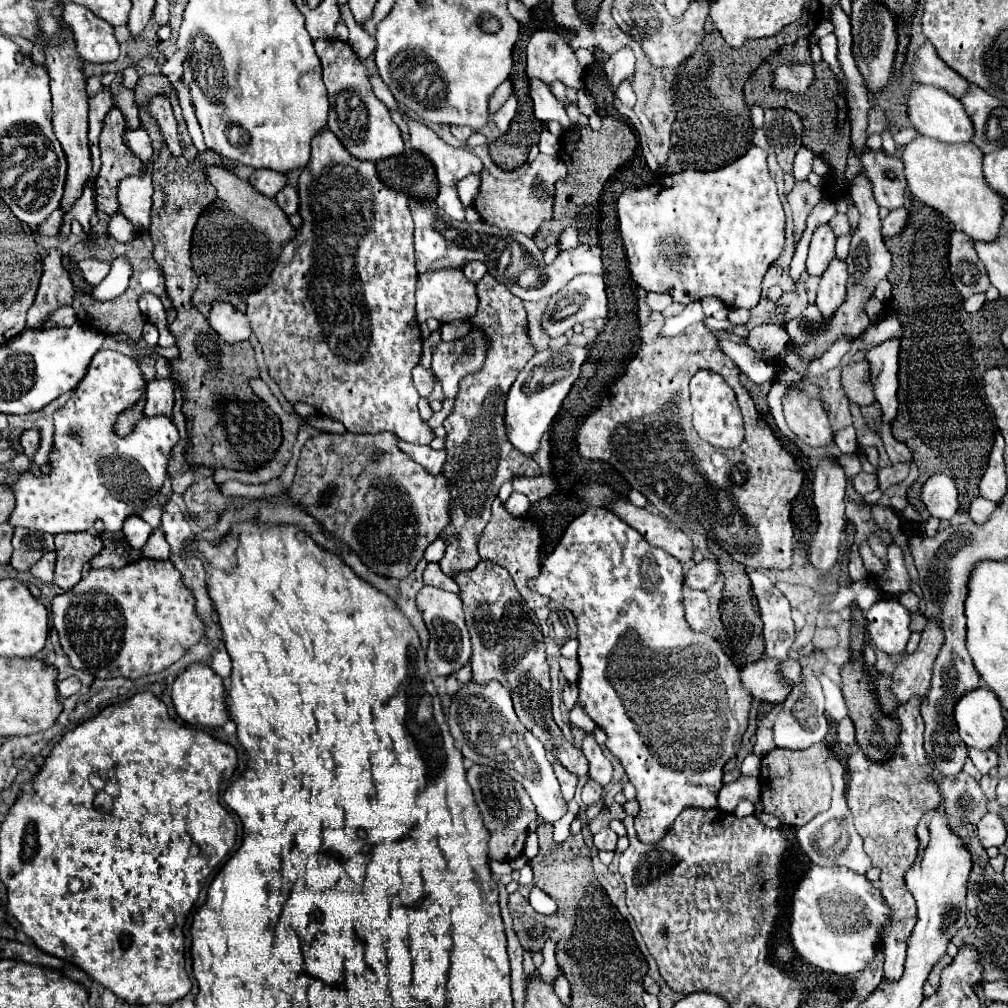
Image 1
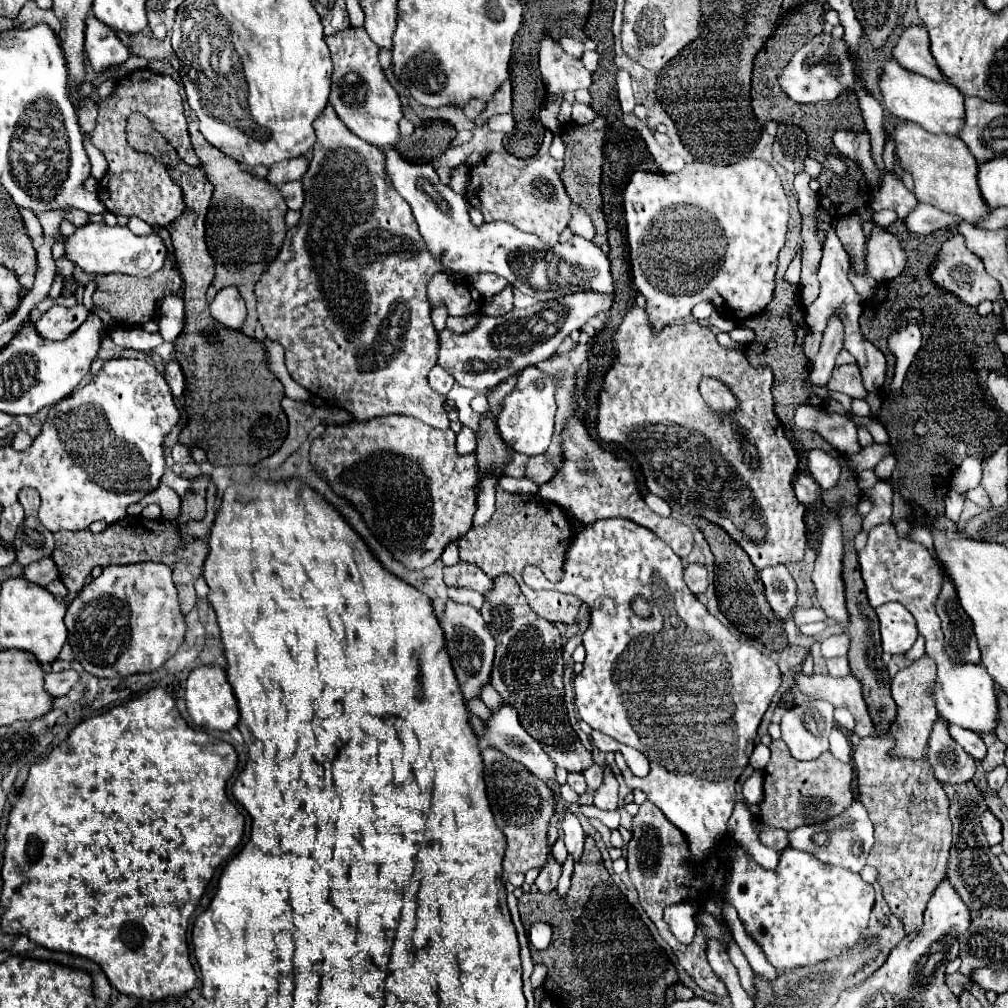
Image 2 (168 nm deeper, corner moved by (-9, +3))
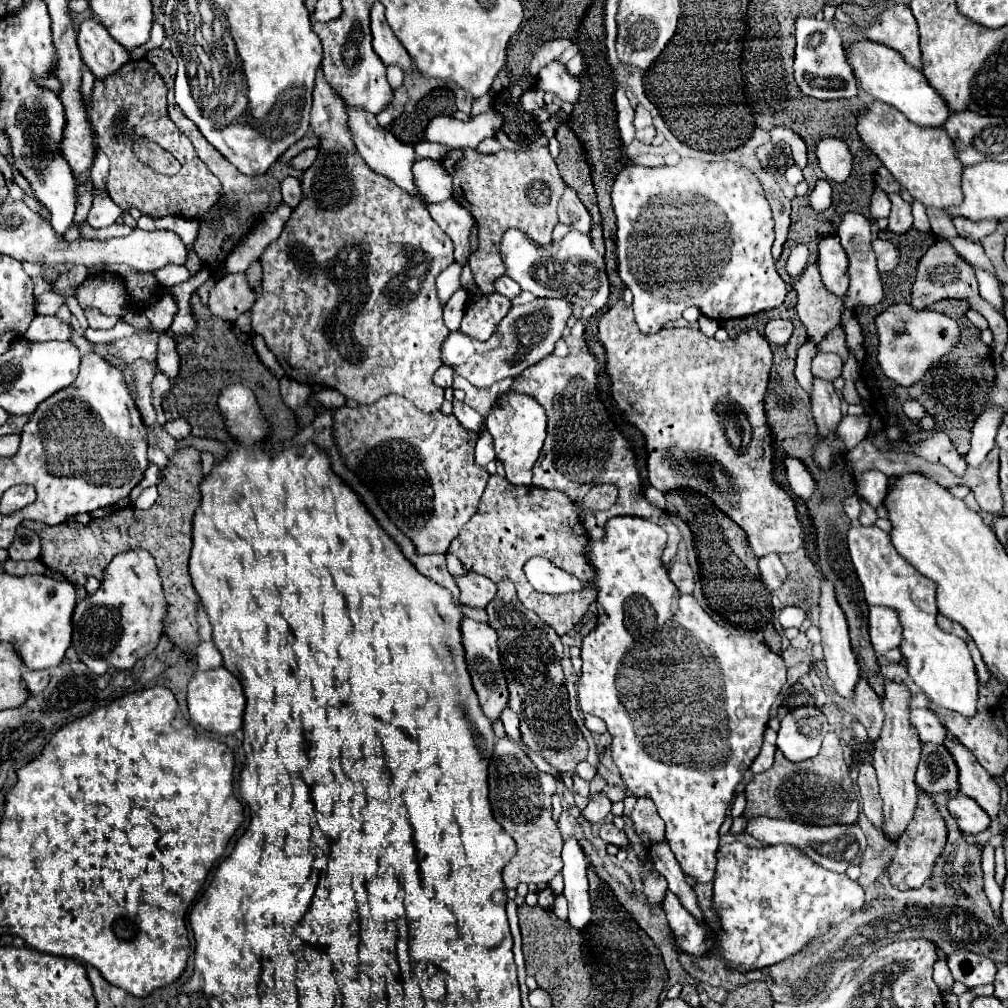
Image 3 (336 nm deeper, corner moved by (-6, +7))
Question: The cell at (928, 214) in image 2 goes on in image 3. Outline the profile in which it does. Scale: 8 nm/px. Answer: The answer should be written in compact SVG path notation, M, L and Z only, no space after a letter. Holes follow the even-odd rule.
M960 217L952 219L952 221L954 221L954 227L956 227L958 235L962 239L968 239L968 241L974 241L974 243L978 243L982 237L990 235L998 227L996 221L978 221L978 223L974 223L974 221L964 221Z

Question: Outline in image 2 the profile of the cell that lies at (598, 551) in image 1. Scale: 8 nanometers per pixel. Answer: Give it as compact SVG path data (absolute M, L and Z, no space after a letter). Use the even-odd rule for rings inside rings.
M599 519L587 525L565 553L561 581L553 583L534 565L524 568L523 580L535 591L571 593L591 609L591 623L583 633L587 657L583 671L575 677L575 705L579 715L595 731L639 749L649 759L649 775L637 777L625 763L623 753L615 753L615 763L625 783L641 789L685 833L695 857L705 857L727 833L727 821L735 805L735 781L749 763L757 727L781 683L777 663L749 645L746 639L735 639L721 621L709 615L705 605L697 601L683 581L681 557L655 533L629 519ZM637 597L649 603L651 611L647 617L635 613L633 603Z

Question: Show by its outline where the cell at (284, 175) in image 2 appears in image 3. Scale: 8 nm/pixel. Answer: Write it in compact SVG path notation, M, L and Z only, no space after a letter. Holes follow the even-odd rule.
M316 147L304 149L302 153L298 153L298 155L292 159L292 167L294 167L294 169L300 169L300 171L306 171L306 169L316 161L316 155L318 155L318 149L316 149Z

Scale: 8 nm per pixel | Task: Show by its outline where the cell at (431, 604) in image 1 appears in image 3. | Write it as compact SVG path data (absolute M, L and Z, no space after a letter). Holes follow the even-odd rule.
M464 619L462 639L464 639L464 649L466 649L468 671L470 671L474 689L476 689L476 693L480 697L482 711L484 711L484 715L488 719L498 721L500 713L508 707L508 687L506 687L506 677L504 677L504 671L502 671L502 663L500 663L498 645L496 645L496 631L486 623Z

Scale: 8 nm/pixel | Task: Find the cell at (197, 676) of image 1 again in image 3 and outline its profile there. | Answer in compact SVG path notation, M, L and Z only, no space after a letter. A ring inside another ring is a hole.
M224 667L210 669L196 673L188 683L188 711L196 725L204 727L206 731L214 731L218 735L232 735L242 729L246 697L242 691L240 681Z

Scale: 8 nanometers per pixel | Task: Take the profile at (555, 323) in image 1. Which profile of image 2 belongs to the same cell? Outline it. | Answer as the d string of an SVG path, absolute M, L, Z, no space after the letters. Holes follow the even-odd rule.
M579 291L553 301L541 301L525 309L513 309L501 317L483 315L475 329L455 335L447 329L439 333L439 365L447 369L455 381L475 391L487 391L505 381L509 375L537 365L557 351L561 341L575 329L581 329L591 317L611 309L613 295L599 291ZM481 361L485 365L471 365Z

